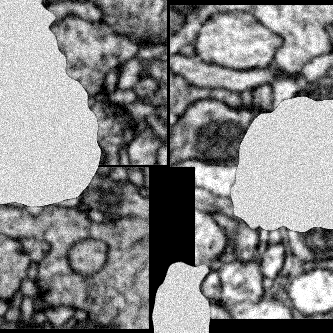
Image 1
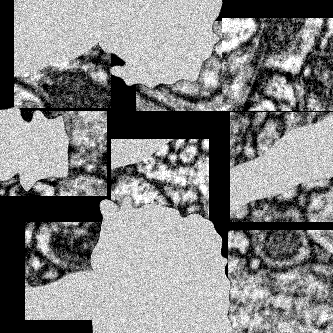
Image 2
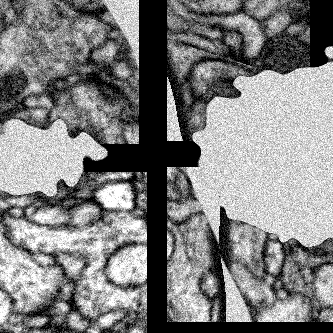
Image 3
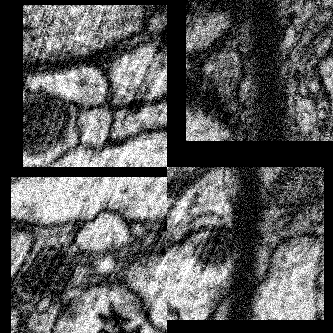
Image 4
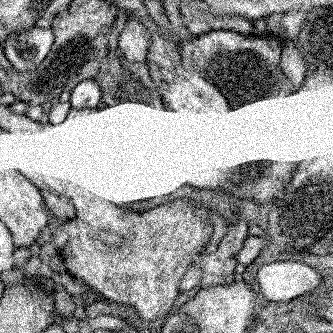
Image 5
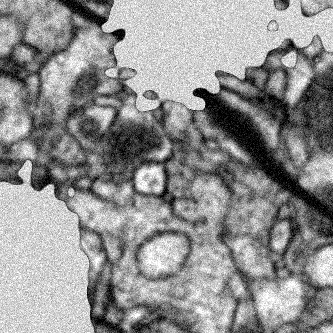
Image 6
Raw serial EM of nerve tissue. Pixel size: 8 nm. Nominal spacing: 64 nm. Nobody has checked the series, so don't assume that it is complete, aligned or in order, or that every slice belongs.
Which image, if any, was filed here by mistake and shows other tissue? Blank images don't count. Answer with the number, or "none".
4

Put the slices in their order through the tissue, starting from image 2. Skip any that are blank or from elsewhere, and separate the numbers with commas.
2, 5, 1, 6, 3

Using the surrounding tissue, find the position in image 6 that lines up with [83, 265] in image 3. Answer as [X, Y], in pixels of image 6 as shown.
[120, 254]

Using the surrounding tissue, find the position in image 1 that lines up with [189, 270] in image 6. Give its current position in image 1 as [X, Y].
[111, 276]

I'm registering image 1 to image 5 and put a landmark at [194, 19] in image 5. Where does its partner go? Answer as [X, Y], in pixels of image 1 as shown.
[179, 96]

